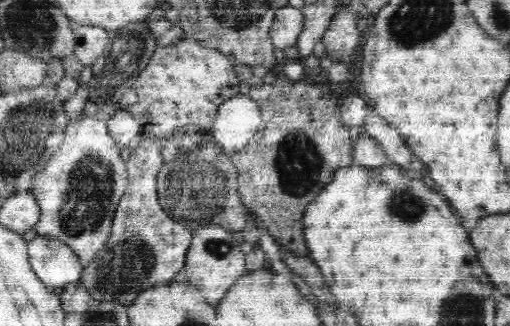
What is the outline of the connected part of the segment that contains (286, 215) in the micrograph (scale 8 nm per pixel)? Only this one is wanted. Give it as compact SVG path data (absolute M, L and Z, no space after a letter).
M279 78L271 84L252 85L248 95L259 105L262 121L242 150L229 154L238 171L242 204L247 212L261 218L280 249L309 257L301 221L305 208L325 188L335 170L353 164L355 136L343 119L339 120L337 98L319 90L319 84Z

